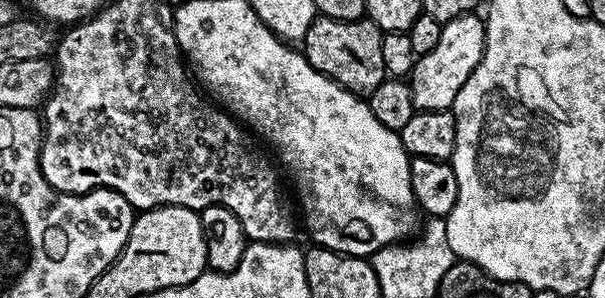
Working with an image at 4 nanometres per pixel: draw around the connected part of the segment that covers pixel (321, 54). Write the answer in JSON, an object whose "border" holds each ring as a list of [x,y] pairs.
{"border":[[[317,17],[305,34],[303,54],[319,73],[340,83],[354,95],[368,97],[387,79],[383,65],[382,34],[381,28],[368,17],[357,19],[354,23]]]}

